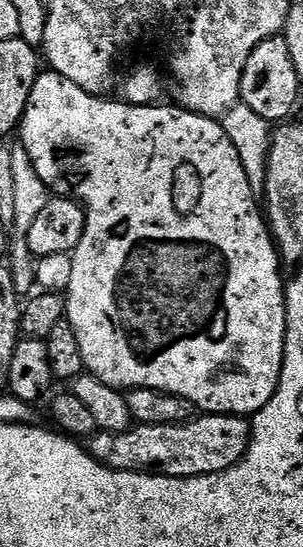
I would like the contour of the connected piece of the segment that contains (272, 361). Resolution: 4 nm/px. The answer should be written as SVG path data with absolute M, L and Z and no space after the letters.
M54 72L40 73L38 80L33 84L33 92L29 96L27 107L23 113L23 121L17 127L18 141L25 148L33 168L37 168L37 176L41 176L41 180L47 186L48 191L55 196L70 195L70 197L78 200L87 212L87 233L81 236L77 248L71 254L73 276L69 280L65 291L65 301L67 303L65 318L66 321L70 322L73 332L77 336L77 344L81 344L81 356L83 357L86 373L97 376L97 380L113 387L114 390L126 392L137 388L153 388L158 390L160 394L172 394L189 400L195 405L196 411L204 414L253 416L258 410L265 408L265 404L269 404L269 400L273 400L273 396L277 392L277 384L281 380L285 336L287 335L287 295L285 293L285 277L283 278L282 272L279 271L279 266L281 267L279 248L275 245L275 239L271 236L271 227L267 225L267 219L260 203L259 206L255 203L257 192L249 184L249 176L245 176L245 168L241 168L241 156L237 156L237 148L233 148L233 140L229 140L229 136L224 132L222 121L206 118L204 114L195 114L193 111L184 110L175 104L170 104L171 106L163 105L132 106L122 100L110 102L107 96L85 92L85 88L77 88L77 84L73 84L73 80L65 80L65 76Z

